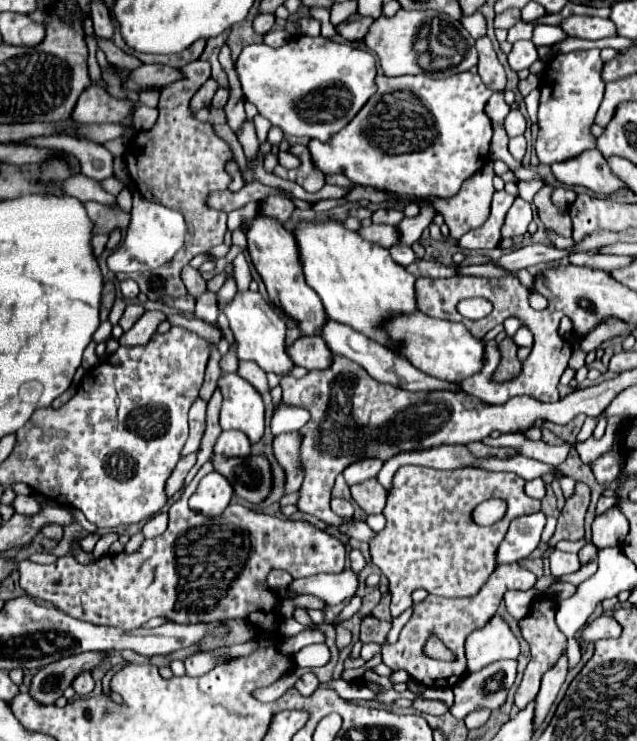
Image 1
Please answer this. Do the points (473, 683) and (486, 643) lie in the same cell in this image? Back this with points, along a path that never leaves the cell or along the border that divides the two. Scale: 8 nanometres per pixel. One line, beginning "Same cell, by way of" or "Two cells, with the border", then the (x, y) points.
Two cells, with the border (467, 673), (479, 672), (480, 670), (482, 670), (482, 668), (485, 668), (486, 666), (493, 664), (494, 662), (499, 662), (500, 660), (517, 660)

